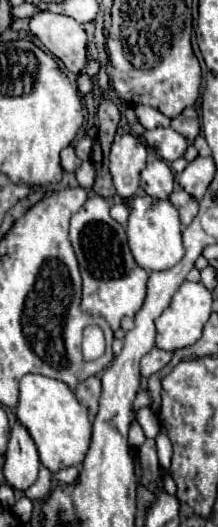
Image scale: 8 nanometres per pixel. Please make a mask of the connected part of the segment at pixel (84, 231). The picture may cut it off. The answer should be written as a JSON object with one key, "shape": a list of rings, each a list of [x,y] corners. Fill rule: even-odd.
{"shape":[[[104,197],[88,199],[70,221],[70,243],[82,273],[82,311],[94,317],[104,317],[112,331],[120,329],[124,317],[134,317],[146,297],[148,271],[138,267],[126,243],[126,233],[120,223],[110,217],[110,205]]]}

